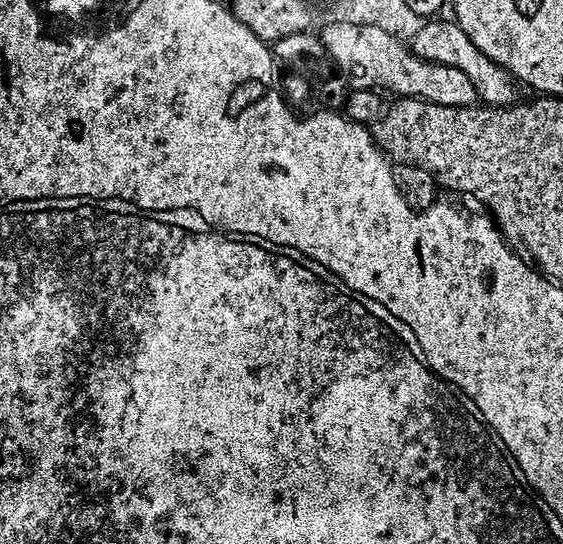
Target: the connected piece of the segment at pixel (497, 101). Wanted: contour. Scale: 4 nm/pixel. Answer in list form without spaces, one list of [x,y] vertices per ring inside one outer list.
[[[434,18],[421,25],[423,28],[415,34],[414,44],[412,43],[414,55],[433,64],[443,64],[452,66],[456,70],[464,70],[464,74],[468,74],[479,97],[488,102],[491,108],[508,108],[519,103],[523,99],[524,88],[514,79],[514,75],[508,69],[492,62],[488,54],[481,52],[472,42],[472,38],[468,38],[468,34],[464,34],[464,30],[453,19],[442,19]]]

